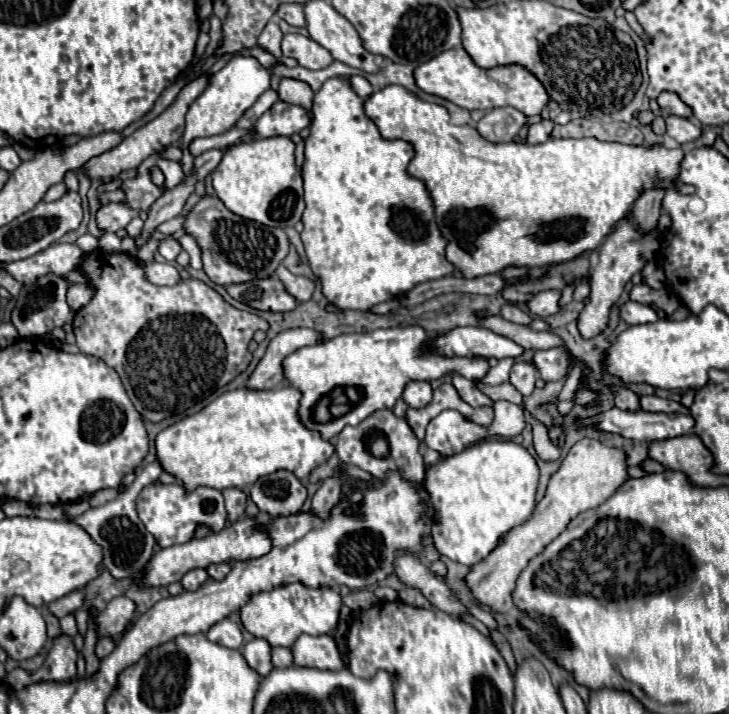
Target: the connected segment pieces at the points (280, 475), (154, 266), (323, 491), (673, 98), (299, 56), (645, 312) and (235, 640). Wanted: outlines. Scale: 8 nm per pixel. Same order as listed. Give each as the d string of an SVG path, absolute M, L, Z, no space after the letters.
M285 470L263 476L251 486L251 500L271 518L293 516L293 512L301 510L305 498L307 488L301 484L301 480Z
M141 262L143 272L151 284L159 286L173 286L179 282L177 268L173 264L159 264L159 262Z
M337 476L323 480L323 484L319 486L319 490L313 496L313 506L311 506L313 516L321 516L321 520L327 520L331 516L333 508L337 506L337 502L341 500L341 494L343 494L341 488L343 488L343 484Z
M661 92L659 94L659 106L661 106L661 116L671 116L671 114L677 114L677 116L683 116L683 118L693 116L689 106L685 106L681 102L681 98L673 92Z
M285 34L281 50L283 56L295 58L303 68L309 70L321 70L333 62L333 56L327 48L303 34Z
M627 302L627 304L623 304L621 318L627 324L631 324L631 326L649 324L649 322L657 322L659 320L657 312L651 306L645 306L645 304L639 304L639 302Z
M229 618L211 626L207 632L207 638L211 642L217 642L217 644L227 646L227 648L241 648L241 644L243 644L243 636L241 636L239 626L235 622L231 622Z

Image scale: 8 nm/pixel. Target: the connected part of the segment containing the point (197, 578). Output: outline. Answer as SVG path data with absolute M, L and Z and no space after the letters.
M189 570L183 578L181 578L181 586L187 590L187 592L195 592L197 588L201 588L201 584L205 584L205 580L209 580L209 574L207 570Z

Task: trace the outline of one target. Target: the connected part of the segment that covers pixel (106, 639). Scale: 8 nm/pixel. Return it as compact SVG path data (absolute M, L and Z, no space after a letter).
M103 636L103 638L99 638L95 652L97 652L99 658L105 658L107 654L113 652L113 648L115 648L115 640L111 636Z

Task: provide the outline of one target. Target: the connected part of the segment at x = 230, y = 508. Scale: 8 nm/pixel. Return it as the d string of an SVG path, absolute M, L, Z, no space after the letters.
M227 488L227 490L223 490L223 498L225 498L225 508L227 508L227 514L229 514L229 522L233 524L245 514L247 496L239 488Z

